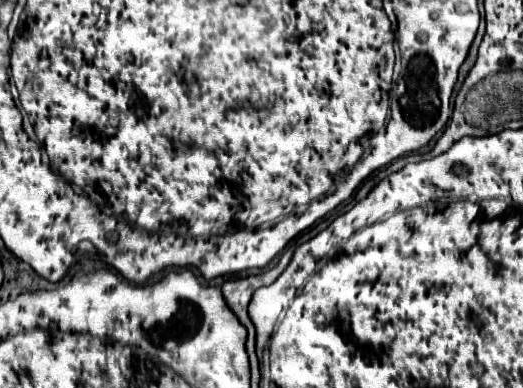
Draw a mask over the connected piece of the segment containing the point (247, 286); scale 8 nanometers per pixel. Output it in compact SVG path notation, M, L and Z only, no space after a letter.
M283 256L283 260L275 268L269 268L269 270L263 270L263 272L257 272L257 274L237 276L237 278L227 280L221 286L229 308L237 314L237 318L245 324L245 328L249 332L249 336L247 336L247 352L249 352L253 372L259 372L259 360L257 360L257 354L255 354L255 326L253 326L253 322L251 322L249 314L247 314L247 306L251 302L253 292L257 288L261 288L261 286L269 286L271 282L275 282L281 276L281 272L287 268L287 264L289 264L289 256Z

